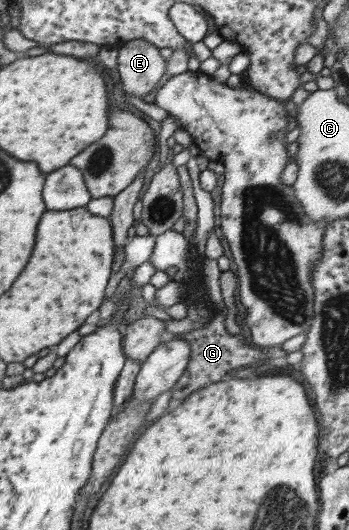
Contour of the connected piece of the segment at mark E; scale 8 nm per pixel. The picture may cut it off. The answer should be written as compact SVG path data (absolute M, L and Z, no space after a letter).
M141 38L133 39L119 49L117 70L123 90L142 99L164 76L166 60L158 46Z

